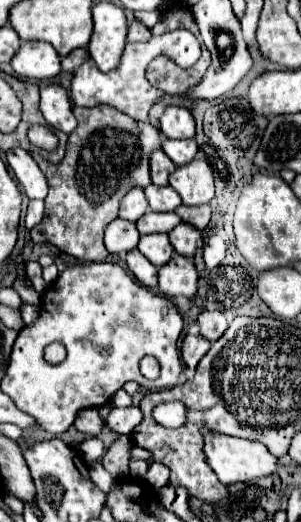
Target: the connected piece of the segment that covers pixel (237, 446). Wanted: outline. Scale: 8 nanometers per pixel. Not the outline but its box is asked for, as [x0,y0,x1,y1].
[200,429,276,485]

